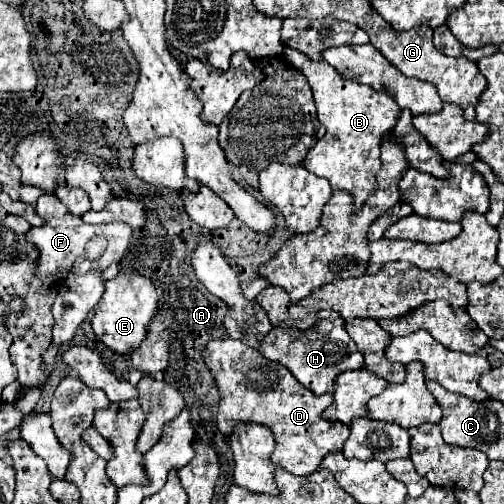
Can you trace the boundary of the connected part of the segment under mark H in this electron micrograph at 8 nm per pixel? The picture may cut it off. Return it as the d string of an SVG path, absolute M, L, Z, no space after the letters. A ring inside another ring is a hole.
M321 311L317 323L307 331L297 331L293 327L287 327L287 329L273 327L261 339L259 353L269 361L277 361L277 363L285 365L297 377L297 381L303 387L307 387L309 391L313 391L315 395L331 393L335 389L335 377L339 373L363 367L363 355L357 351L353 339L347 335L343 325L345 325L345 321L335 311L327 311L327 313ZM321 323L327 325L323 335L319 331Z

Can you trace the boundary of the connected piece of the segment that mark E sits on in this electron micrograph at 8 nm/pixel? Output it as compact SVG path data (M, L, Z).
M119 273L115 279L105 283L105 293L101 303L91 317L93 331L99 341L103 341L113 353L127 355L141 345L147 335L147 327L157 311L157 291L155 285L137 273Z

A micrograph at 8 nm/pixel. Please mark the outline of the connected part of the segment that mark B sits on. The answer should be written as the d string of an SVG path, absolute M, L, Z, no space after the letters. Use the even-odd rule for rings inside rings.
M285 47L283 55L307 77L317 103L317 119L327 129L323 139L309 149L303 167L313 175L327 179L333 191L347 191L353 197L353 209L361 209L365 199L377 191L375 175L381 169L379 147L385 131L389 131L399 117L397 103L373 87L343 79L325 61L313 61L307 55L301 55L301 51L293 51L293 47Z

